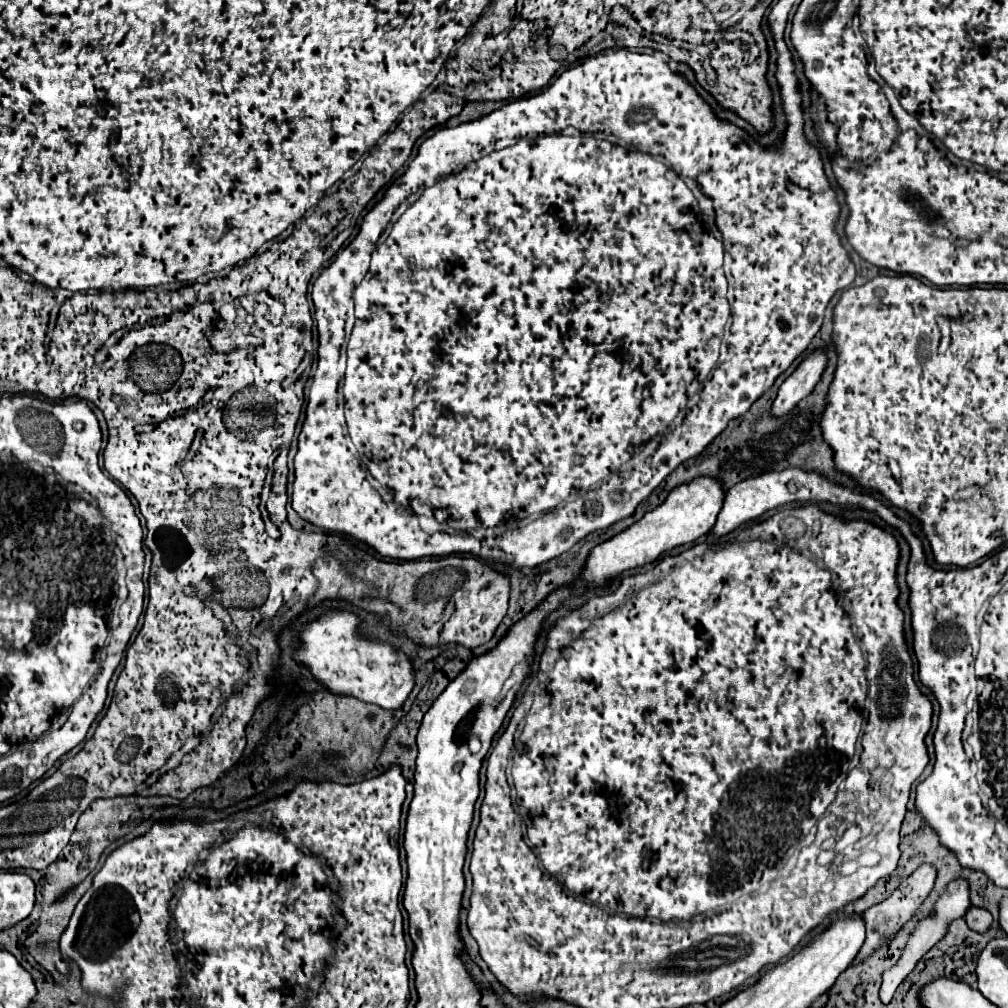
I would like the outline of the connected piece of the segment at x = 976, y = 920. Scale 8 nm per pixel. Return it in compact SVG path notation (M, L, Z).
M974 905L966 911L964 919L966 919L968 927L974 929L974 931L978 931L978 933L988 931L988 927L992 925L992 915L986 909L980 909L980 907L974 907Z

